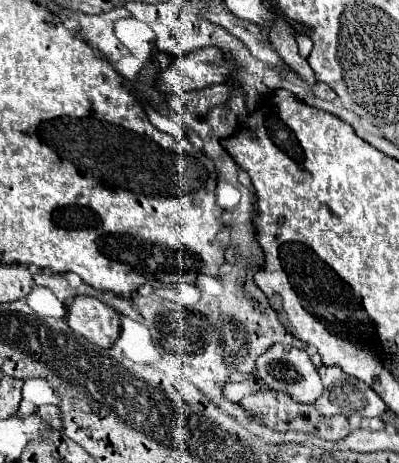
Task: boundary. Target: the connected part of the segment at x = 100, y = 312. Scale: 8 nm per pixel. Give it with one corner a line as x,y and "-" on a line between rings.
77,296
69,304
67,322
71,330
101,348
111,348
121,332
121,316
107,304
89,296

